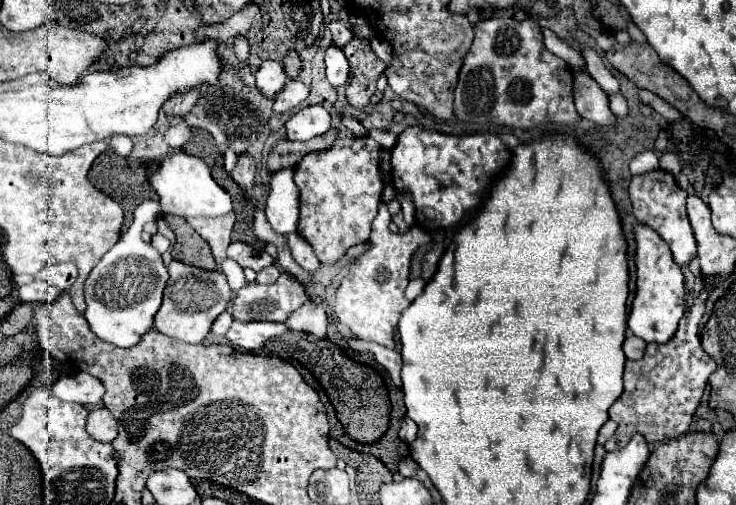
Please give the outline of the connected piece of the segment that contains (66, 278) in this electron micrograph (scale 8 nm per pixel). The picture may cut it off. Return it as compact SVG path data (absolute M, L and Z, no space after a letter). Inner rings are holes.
M61 263L61 265L43 267L43 271L37 273L37 279L51 283L59 291L67 291L75 283L77 271L75 271L75 267L71 267L71 263Z

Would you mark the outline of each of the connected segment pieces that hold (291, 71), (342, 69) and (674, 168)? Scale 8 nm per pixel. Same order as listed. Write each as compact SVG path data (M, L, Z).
M289 51L283 59L283 67L285 67L285 73L289 79L297 79L299 71L301 71L301 57L297 51Z
M331 45L325 51L325 65L327 65L327 79L333 87L341 87L347 83L349 77L349 63L341 47Z
M665 153L661 159L659 159L659 165L661 165L661 169L663 171L667 171L667 173L671 173L671 175L677 175L681 169L679 169L679 161L677 161L677 157L673 155L673 153Z

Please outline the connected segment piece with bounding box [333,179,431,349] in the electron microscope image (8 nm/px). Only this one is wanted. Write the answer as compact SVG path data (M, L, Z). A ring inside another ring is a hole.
M385 179L385 191L383 201L379 207L379 215L373 221L371 231L371 247L351 263L349 273L341 281L337 289L337 303L335 303L335 315L337 319L347 325L359 339L373 341L383 347L395 349L397 347L397 321L403 313L403 309L409 305L409 301L403 297L403 291L409 283L409 261L415 249L423 243L429 243L429 235L413 225L405 233L391 233L389 229L389 211L387 201L393 199L397 193L391 187L389 179Z

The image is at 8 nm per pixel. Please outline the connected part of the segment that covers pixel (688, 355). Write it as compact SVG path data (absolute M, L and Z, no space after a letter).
M703 281L703 291L695 299L695 305L683 315L677 333L665 345L649 343L645 357L639 361L627 361L625 365L625 391L609 409L609 417L617 421L615 435L605 443L607 451L625 447L635 433L641 433L647 443L663 443L683 437L689 429L699 399L705 391L709 375L717 369L717 363L703 351L699 337L699 321L703 317L705 301L709 297L709 281Z

